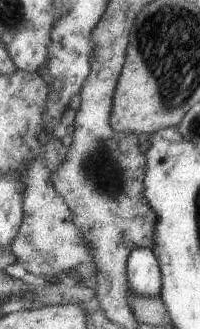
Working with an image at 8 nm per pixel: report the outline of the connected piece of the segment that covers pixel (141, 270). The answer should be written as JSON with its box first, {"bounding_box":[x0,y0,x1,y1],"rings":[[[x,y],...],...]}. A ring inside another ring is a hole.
{"bounding_box":[127,247,161,297],"rings":[[[139,247],[127,257],[128,293],[152,297],[161,291],[161,273],[151,249]]]}

